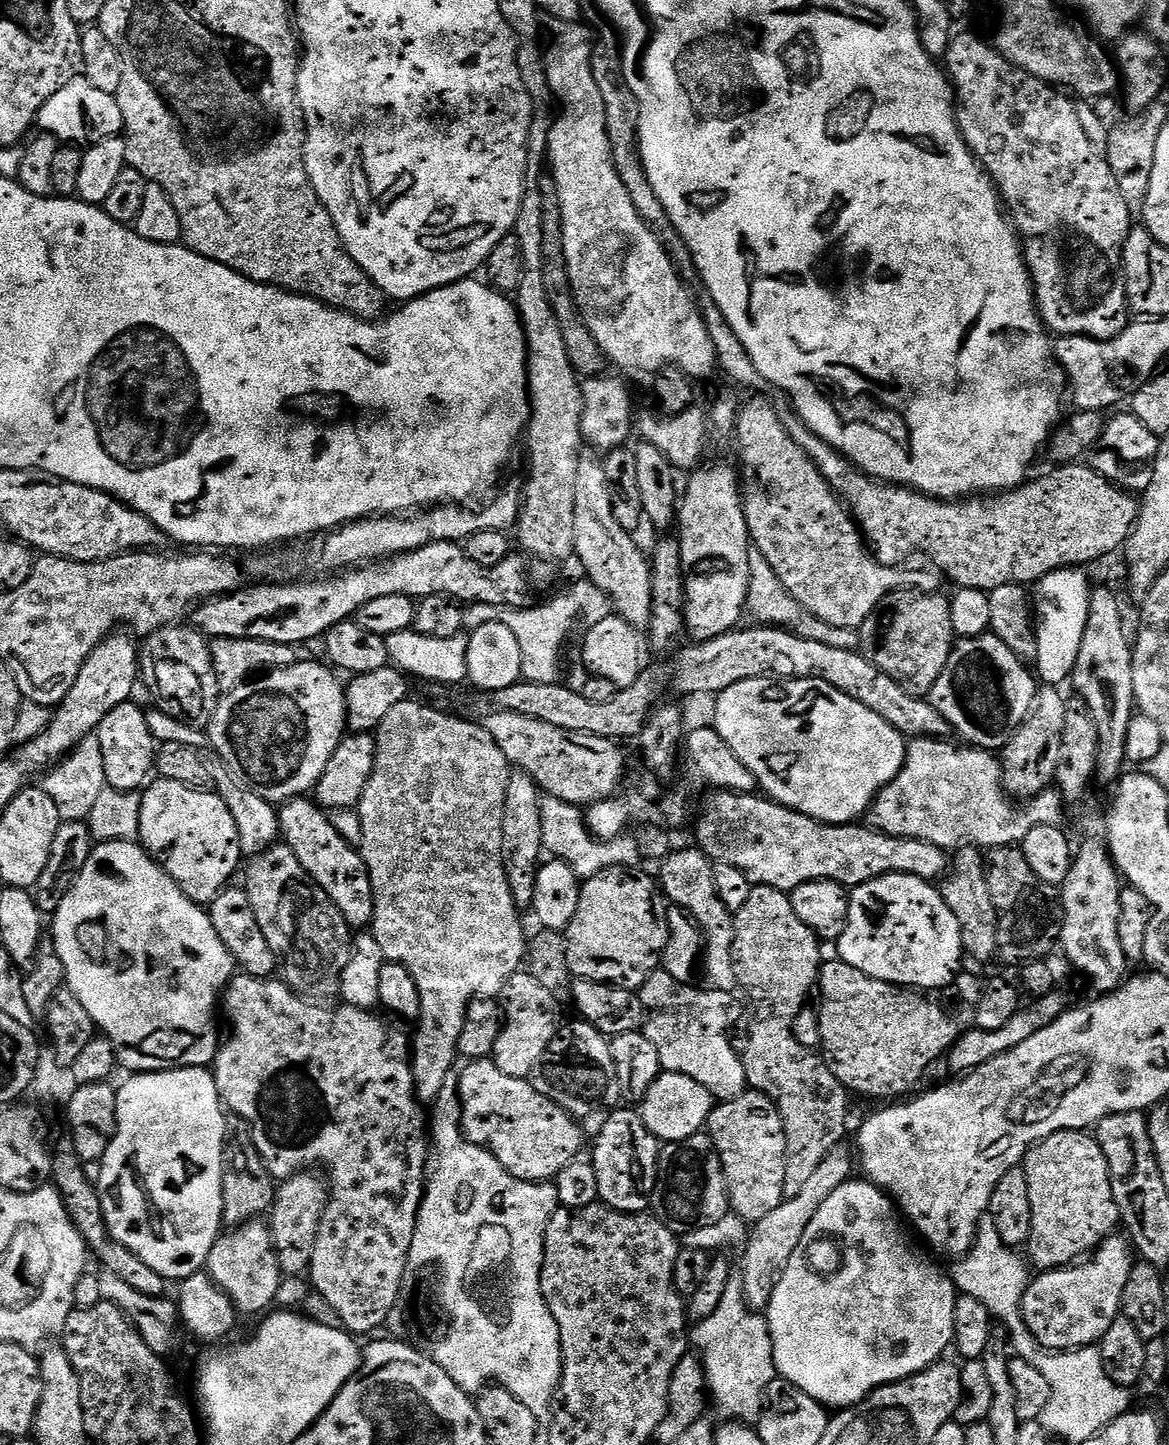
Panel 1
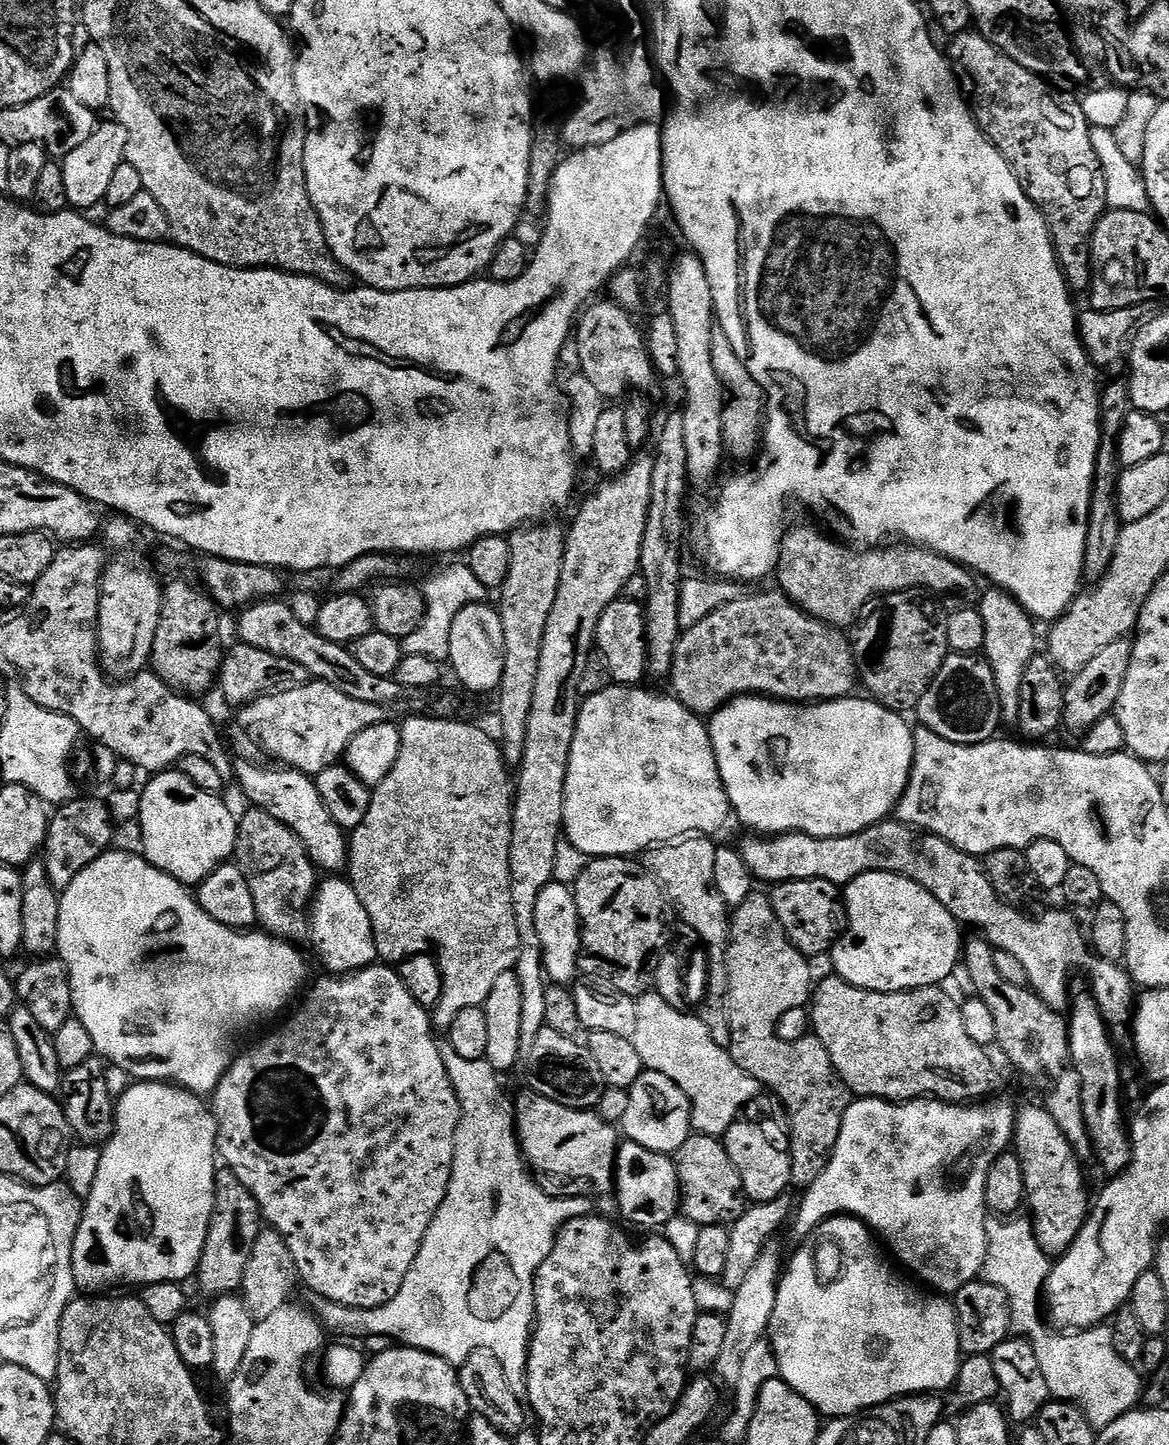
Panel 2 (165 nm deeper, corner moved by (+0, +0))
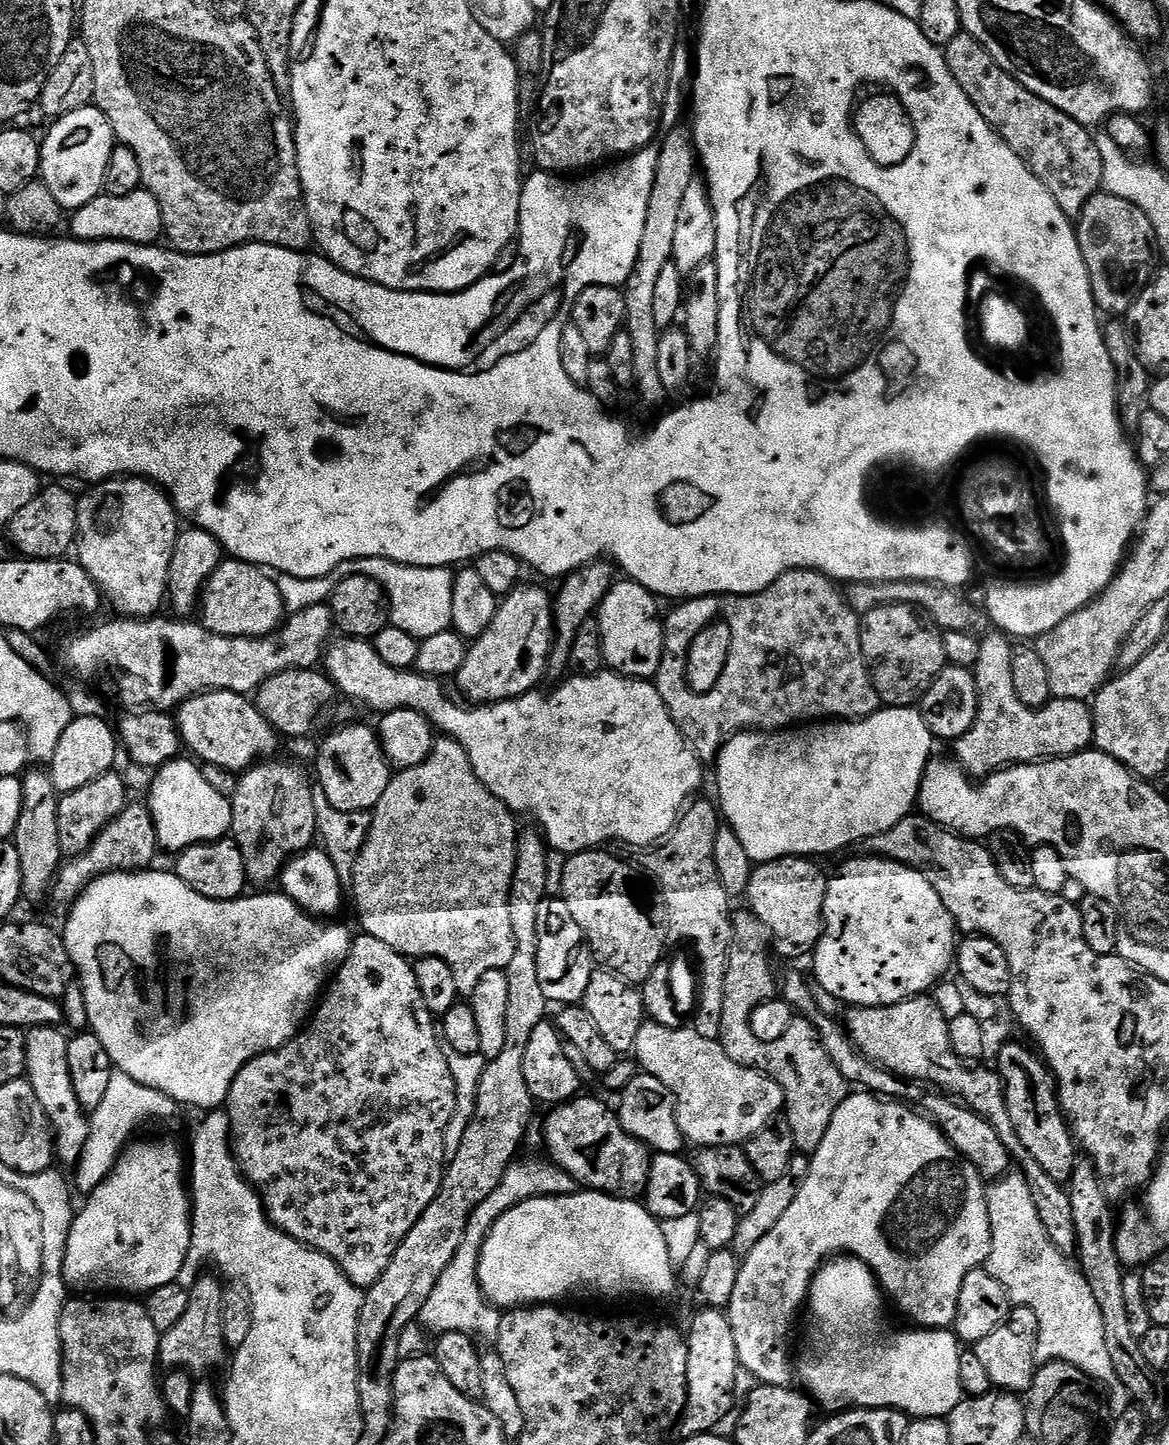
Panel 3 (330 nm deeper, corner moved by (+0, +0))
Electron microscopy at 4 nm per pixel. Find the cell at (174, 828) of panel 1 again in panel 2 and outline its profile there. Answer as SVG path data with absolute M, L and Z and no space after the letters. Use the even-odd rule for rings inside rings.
M165 770L155 773L151 777L152 780L140 792L140 813L138 817L138 825L140 824L140 840L144 843L142 855L149 864L154 865L159 872L164 872L167 876L172 876L174 879L185 886L199 886L209 874L216 869L217 866L233 859L236 850L236 825L237 817L232 817L232 812L226 805L220 801L221 797L215 792L207 792L206 790L198 790L198 786L194 786L194 782L190 782L190 778L186 778L178 770Z

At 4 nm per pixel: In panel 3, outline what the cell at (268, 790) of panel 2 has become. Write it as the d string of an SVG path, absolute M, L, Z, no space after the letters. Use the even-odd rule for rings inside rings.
M202 692L199 696L192 696L186 703L180 705L174 719L180 730L180 738L185 749L188 748L197 761L204 764L222 766L226 770L237 774L253 767L257 762L267 761L277 755L276 747L282 743L281 737L262 718L255 703L248 696L239 696L237 692Z

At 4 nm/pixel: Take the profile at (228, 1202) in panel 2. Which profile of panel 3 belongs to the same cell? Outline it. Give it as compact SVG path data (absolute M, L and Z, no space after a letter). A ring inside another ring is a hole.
M202 1274L188 1289L186 1314L174 1325L174 1330L160 1337L160 1364L168 1370L179 1370L189 1374L212 1372L224 1360L226 1345L222 1310L226 1288L221 1277L216 1274Z

